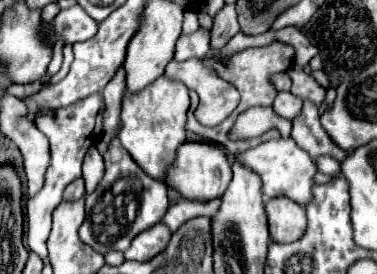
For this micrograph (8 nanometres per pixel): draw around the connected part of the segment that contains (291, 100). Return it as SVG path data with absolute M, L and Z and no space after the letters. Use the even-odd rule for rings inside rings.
M278 92L276 100L274 100L274 112L286 120L292 120L294 116L300 114L302 108L302 100L298 96L294 96L292 92Z

